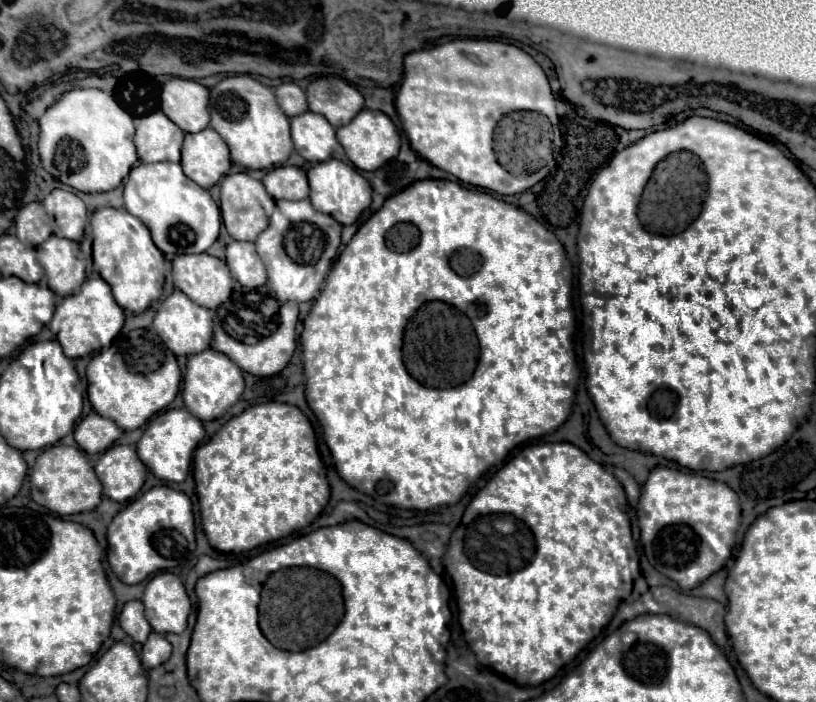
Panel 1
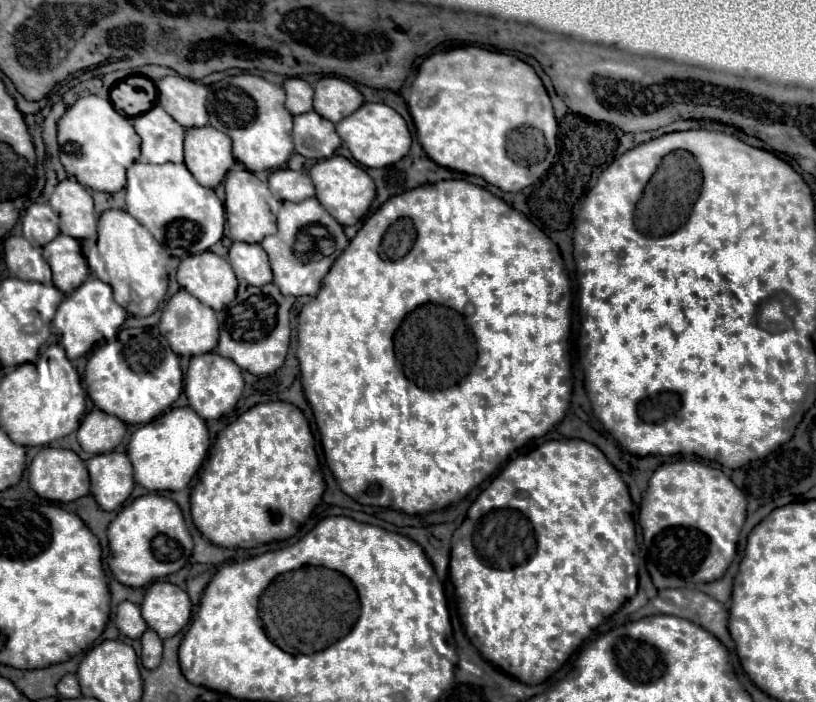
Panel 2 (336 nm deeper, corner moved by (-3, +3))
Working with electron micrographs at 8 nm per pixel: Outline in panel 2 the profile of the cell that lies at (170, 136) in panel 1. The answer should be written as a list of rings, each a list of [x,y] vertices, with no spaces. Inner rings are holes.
[[[154,105],[154,109],[142,113],[142,117],[134,117],[132,125],[142,139],[142,145],[140,145],[142,163],[184,163],[184,155],[182,155],[184,127],[178,125],[160,105]]]

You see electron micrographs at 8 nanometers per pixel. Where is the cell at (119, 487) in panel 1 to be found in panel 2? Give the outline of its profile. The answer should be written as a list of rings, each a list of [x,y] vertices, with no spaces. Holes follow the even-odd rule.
[[[110,451],[90,457],[86,469],[92,469],[90,491],[102,511],[118,509],[134,489],[132,463],[126,453]]]

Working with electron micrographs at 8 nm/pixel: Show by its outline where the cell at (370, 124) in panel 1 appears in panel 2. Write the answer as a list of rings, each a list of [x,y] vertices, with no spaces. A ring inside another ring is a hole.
[[[364,103],[350,117],[336,123],[336,131],[344,145],[350,149],[352,157],[364,167],[386,167],[400,161],[412,143],[406,121],[384,103]]]

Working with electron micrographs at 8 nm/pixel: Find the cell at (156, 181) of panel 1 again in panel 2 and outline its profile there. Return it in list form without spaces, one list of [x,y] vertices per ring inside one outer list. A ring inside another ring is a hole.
[[[136,161],[128,169],[126,211],[144,225],[170,255],[178,259],[208,251],[222,239],[226,221],[224,203],[216,197],[214,189],[202,187],[184,163],[148,165]]]

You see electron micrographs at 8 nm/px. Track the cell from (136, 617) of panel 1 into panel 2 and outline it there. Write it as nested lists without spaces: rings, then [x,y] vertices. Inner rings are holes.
[[[124,601],[124,603],[118,605],[116,627],[120,629],[122,635],[126,635],[130,639],[140,639],[142,633],[148,629],[146,621],[140,615],[140,607],[130,603],[130,601]]]

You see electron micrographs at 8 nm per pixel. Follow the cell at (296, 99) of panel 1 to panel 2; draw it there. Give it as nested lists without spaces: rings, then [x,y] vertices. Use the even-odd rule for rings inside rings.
[[[300,77],[286,79],[284,91],[286,91],[286,103],[284,105],[292,115],[302,115],[302,113],[312,111],[314,91],[304,79],[300,79]]]

